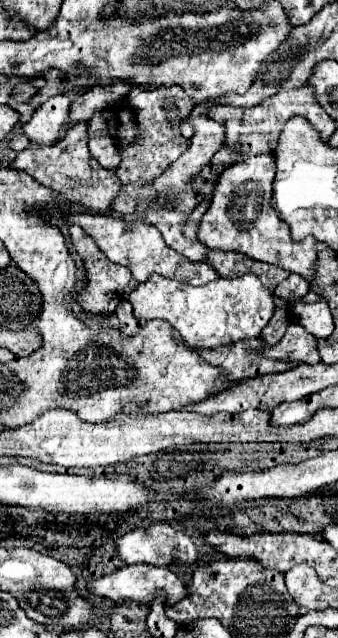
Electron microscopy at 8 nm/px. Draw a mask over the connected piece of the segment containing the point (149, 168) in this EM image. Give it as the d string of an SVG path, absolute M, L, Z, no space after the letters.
M172 85L172 87L158 87L158 89L140 89L134 87L128 93L128 103L132 105L134 113L136 113L136 123L138 123L138 133L140 137L124 147L118 147L118 155L120 155L120 165L116 167L116 175L122 181L120 187L120 195L112 201L112 209L120 211L120 213L132 213L136 207L136 199L138 199L138 191L142 187L142 183L146 179L152 179L154 175L158 175L158 171L162 171L164 165L172 163L174 159L180 157L180 153L186 149L184 145L188 143L188 139L184 139L178 131L178 125L174 131L170 131L166 127L166 113L162 111L162 103L166 97L172 97L176 107L180 109L180 119L184 119L188 115L188 111L194 107L194 101L186 95L186 91L180 85Z

